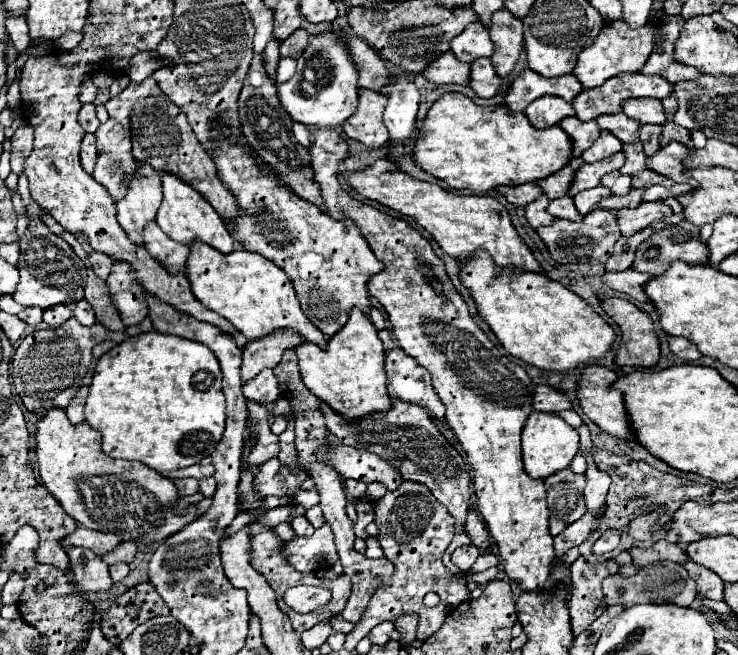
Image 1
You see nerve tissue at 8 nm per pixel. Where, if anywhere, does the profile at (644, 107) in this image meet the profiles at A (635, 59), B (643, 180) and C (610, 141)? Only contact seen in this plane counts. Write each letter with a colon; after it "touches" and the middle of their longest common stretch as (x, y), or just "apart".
A: apart
B: apart
C: apart

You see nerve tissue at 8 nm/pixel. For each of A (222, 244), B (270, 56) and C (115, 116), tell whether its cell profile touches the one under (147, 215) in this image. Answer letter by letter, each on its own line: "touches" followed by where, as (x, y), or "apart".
A: touches (162, 196)
B: apart
C: touches (125, 182)

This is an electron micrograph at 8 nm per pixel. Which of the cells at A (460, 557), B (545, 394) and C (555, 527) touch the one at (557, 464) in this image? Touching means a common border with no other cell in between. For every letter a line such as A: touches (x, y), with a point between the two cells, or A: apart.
A: apart
B: touches (546, 412)
C: touches (556, 472)

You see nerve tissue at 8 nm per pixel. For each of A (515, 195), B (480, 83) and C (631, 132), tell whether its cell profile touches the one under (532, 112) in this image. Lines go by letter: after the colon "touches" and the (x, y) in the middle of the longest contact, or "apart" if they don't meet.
A: apart
B: apart
C: apart

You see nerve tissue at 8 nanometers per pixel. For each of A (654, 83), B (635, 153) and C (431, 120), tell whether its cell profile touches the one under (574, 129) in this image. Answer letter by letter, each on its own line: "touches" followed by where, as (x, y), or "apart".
A: touches (583, 121)
B: apart
C: touches (569, 137)

